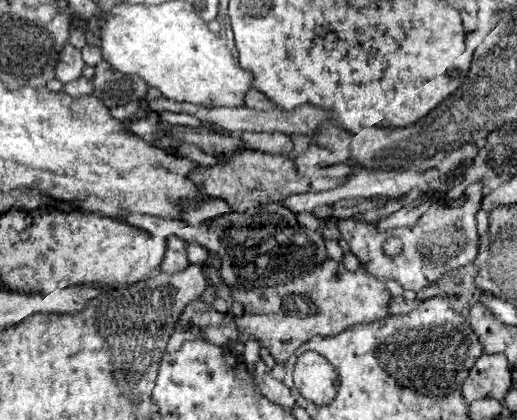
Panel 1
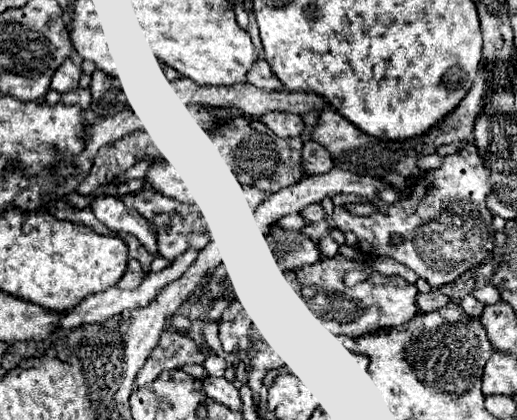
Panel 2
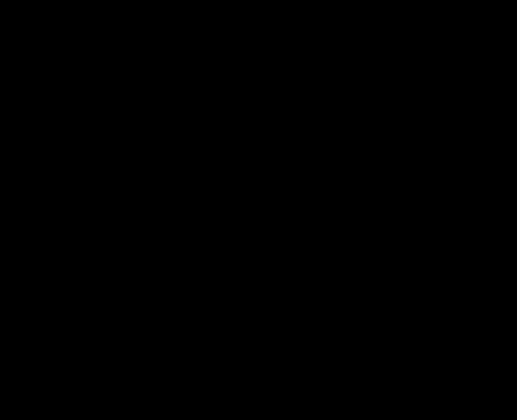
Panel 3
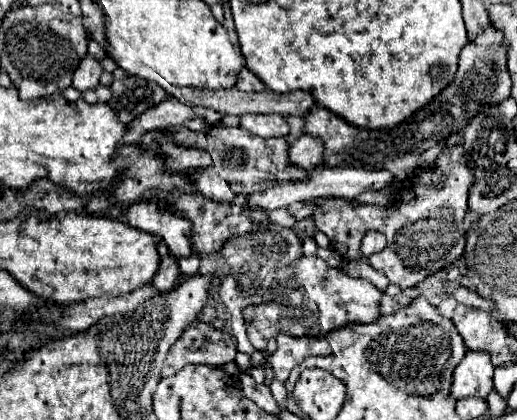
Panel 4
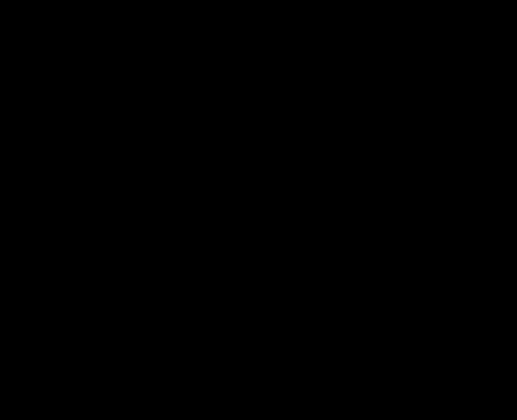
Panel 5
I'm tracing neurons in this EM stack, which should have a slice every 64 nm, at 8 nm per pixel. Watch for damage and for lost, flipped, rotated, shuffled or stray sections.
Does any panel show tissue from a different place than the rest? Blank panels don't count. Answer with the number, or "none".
none

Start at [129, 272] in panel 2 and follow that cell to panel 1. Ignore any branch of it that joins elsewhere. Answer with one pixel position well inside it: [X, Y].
[176, 259]

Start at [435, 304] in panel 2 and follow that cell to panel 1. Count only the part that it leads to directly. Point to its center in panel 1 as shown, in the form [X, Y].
[399, 307]

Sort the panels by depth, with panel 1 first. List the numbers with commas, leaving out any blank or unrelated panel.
1, 4, 2

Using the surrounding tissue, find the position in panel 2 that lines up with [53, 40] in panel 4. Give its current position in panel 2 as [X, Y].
[34, 38]

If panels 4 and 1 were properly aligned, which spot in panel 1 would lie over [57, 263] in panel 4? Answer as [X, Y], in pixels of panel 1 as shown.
[40, 259]

